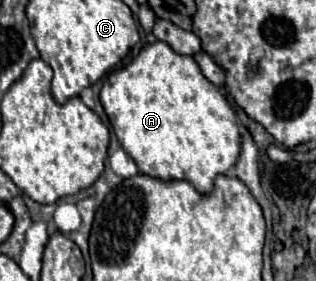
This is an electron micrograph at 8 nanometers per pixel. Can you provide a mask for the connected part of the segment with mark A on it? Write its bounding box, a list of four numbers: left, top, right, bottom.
[100,42,240,194]

